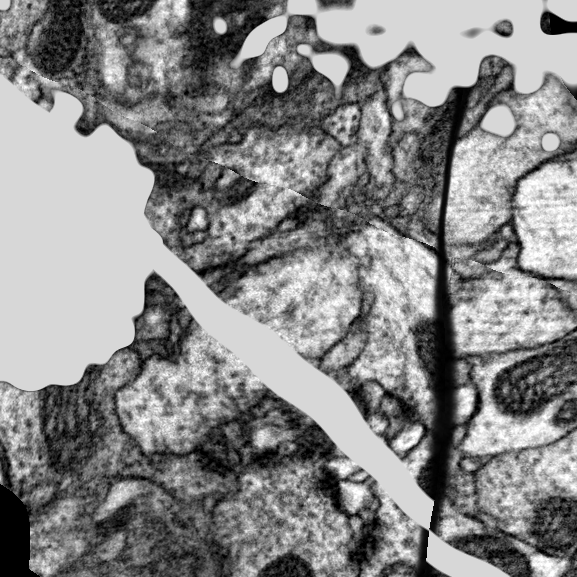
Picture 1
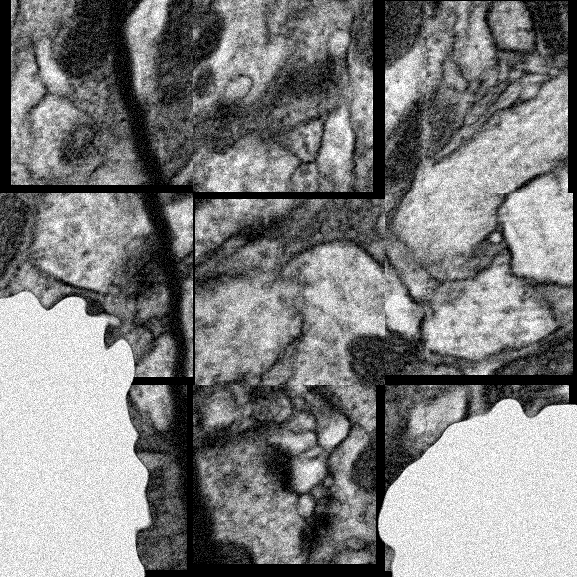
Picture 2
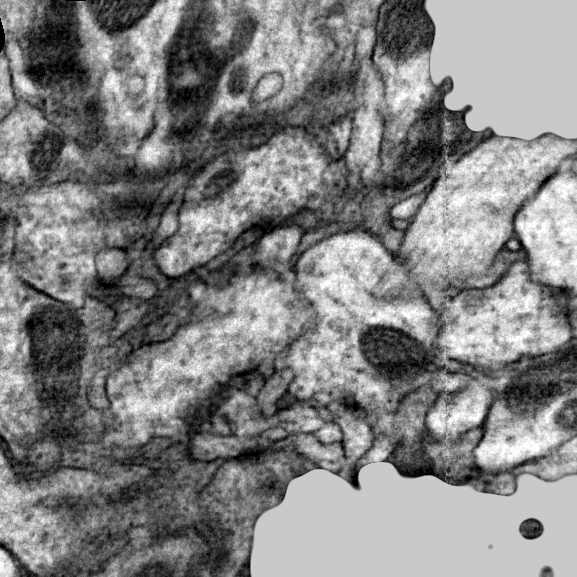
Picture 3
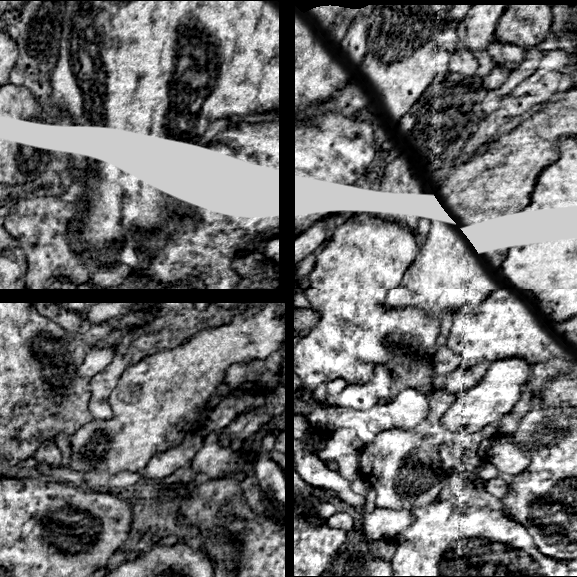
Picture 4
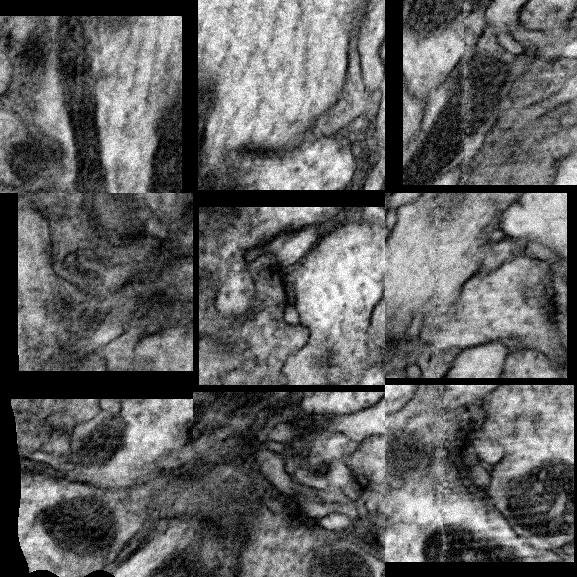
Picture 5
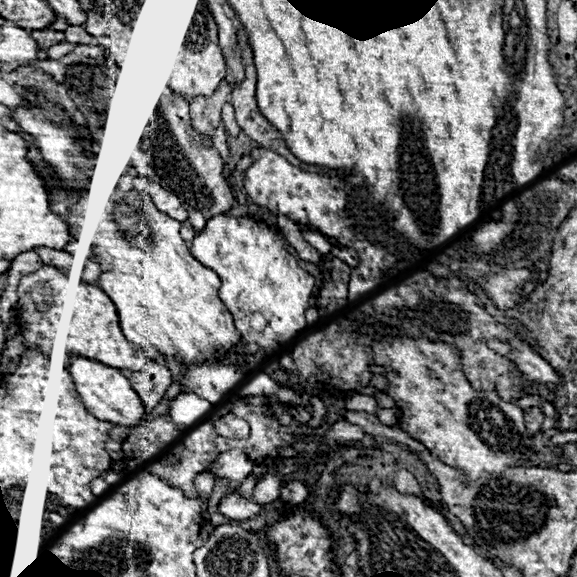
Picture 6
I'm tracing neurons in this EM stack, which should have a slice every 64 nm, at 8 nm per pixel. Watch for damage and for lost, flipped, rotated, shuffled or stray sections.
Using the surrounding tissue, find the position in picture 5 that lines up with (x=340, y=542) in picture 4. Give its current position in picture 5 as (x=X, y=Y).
(x=332, y=543)

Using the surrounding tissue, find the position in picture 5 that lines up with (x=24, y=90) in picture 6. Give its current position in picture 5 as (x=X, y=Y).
(x=552, y=85)

